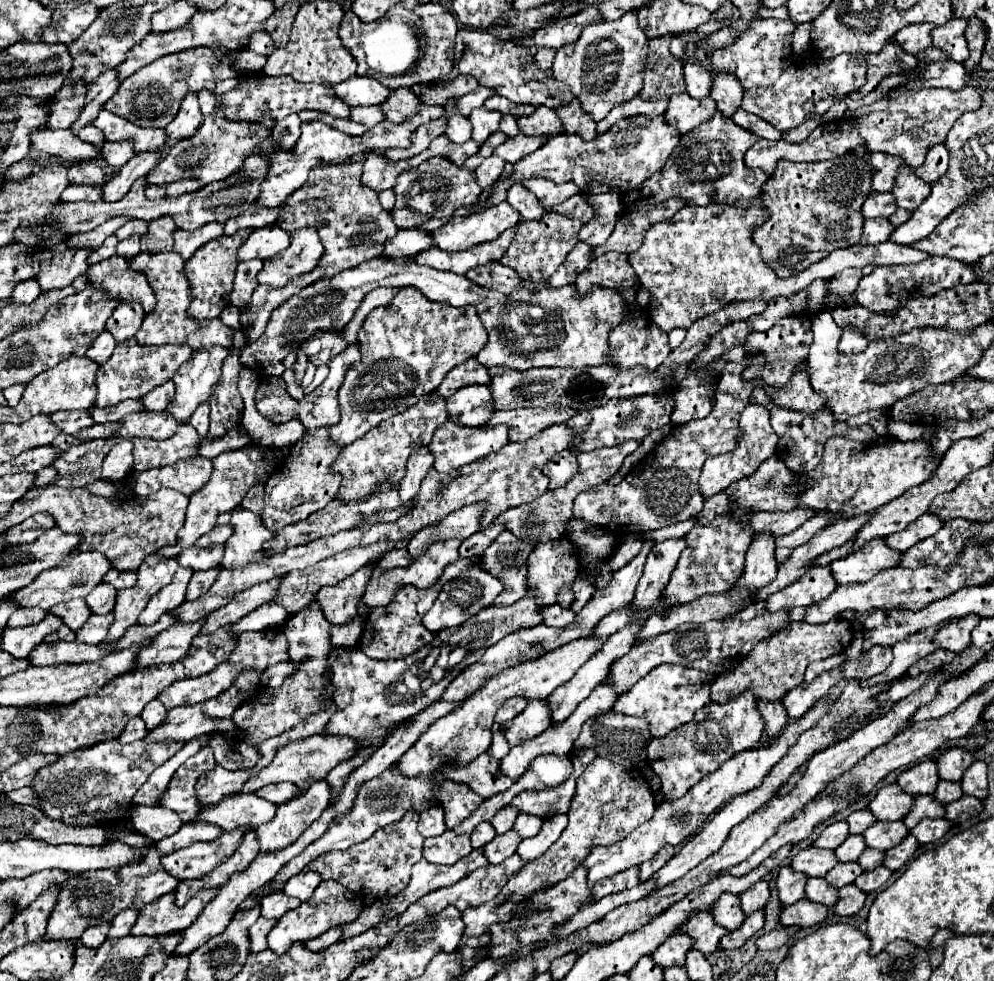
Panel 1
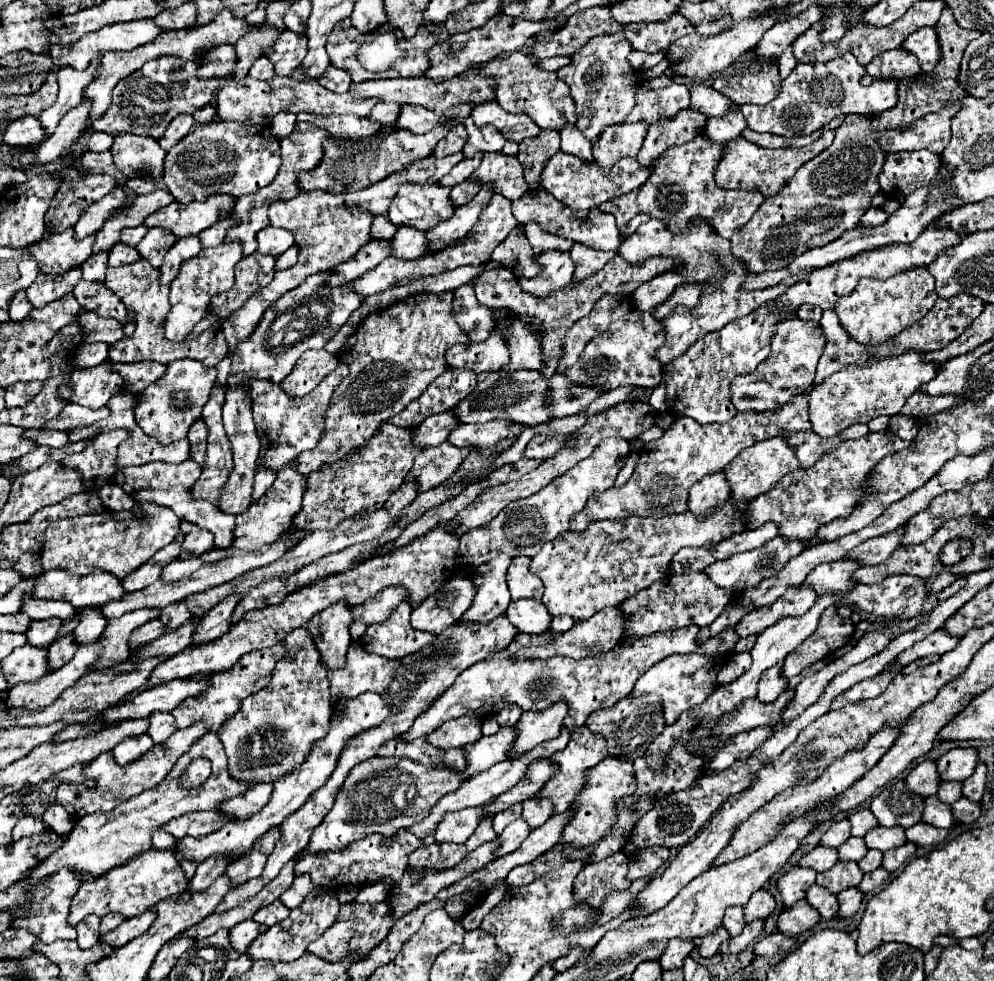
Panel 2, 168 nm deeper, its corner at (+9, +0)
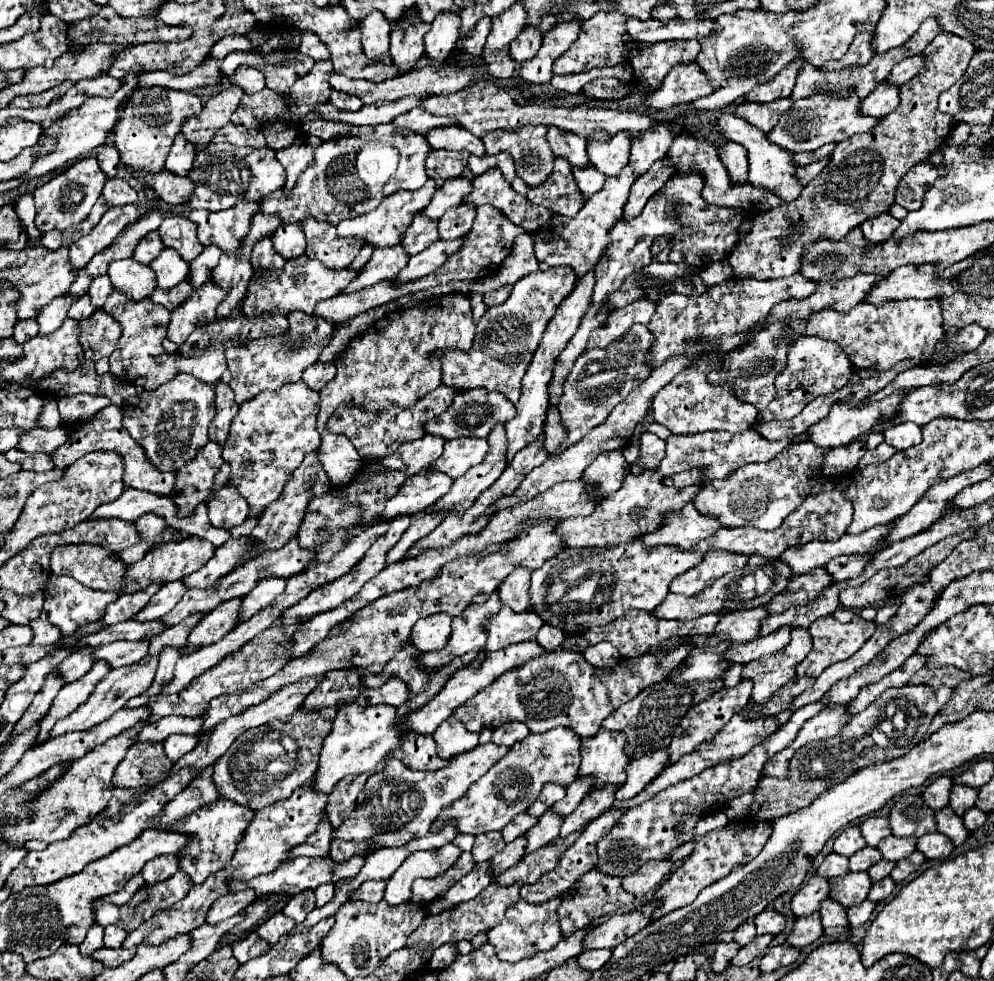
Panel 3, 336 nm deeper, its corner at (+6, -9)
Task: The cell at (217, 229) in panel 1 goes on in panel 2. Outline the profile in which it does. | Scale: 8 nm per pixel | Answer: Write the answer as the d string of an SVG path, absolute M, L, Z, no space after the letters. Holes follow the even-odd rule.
M188 236L188 238L178 238L174 242L174 246L166 252L164 256L164 264L162 264L162 284L170 284L178 270L180 270L180 264L186 260L186 258L192 258L194 254L198 254L202 250L202 244L200 244L200 238L198 236Z

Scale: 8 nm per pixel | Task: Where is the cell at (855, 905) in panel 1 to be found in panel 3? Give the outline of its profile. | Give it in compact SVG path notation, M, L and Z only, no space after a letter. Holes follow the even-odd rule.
M865 899L863 903L859 903L855 907L849 907L847 909L847 915L849 915L851 927L859 927L859 925L867 923L869 917L871 917L871 913L873 913L873 909L875 909L875 903L869 901L869 899Z

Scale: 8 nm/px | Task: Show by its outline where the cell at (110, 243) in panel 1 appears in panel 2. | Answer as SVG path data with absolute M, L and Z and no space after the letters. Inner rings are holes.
M98 252L98 254L92 254L82 266L82 272L84 272L84 280L98 280L102 282L104 280L104 272L108 268L108 252Z

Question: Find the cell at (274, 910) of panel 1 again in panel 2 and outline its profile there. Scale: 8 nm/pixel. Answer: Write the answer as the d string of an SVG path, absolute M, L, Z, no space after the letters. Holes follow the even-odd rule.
M274 900L272 904L262 906L262 908L260 908L252 918L254 918L256 922L260 922L260 924L272 926L272 924L282 922L284 918L288 918L288 914L290 914L290 910L288 910L280 900Z

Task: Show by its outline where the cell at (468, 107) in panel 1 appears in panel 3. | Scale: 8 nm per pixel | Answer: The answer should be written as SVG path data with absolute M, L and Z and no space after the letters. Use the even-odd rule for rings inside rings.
M395 133L395 135L387 135L381 139L373 139L373 141L349 141L347 137L335 137L329 141L323 141L317 149L315 149L315 157L309 163L309 167L299 175L295 187L291 191L275 191L273 195L265 195L259 205L263 213L269 215L279 215L279 219L283 223L299 223L299 221L307 221L307 219L317 219L317 221L325 221L329 225L337 225L343 219L353 219L359 217L363 213L373 211L383 197L397 193L401 189L405 191L415 191L419 189L425 181L425 159L429 155L431 147L425 141L423 135L415 135L415 133Z

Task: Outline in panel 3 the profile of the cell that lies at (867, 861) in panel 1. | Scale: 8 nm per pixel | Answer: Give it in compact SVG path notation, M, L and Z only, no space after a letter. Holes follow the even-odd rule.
M881 859L879 863L875 863L867 873L871 875L871 879L873 879L873 883L877 883L877 881L881 881L883 877L887 877L889 873L891 873L891 869L895 867L895 863L893 861L885 861L885 859Z

